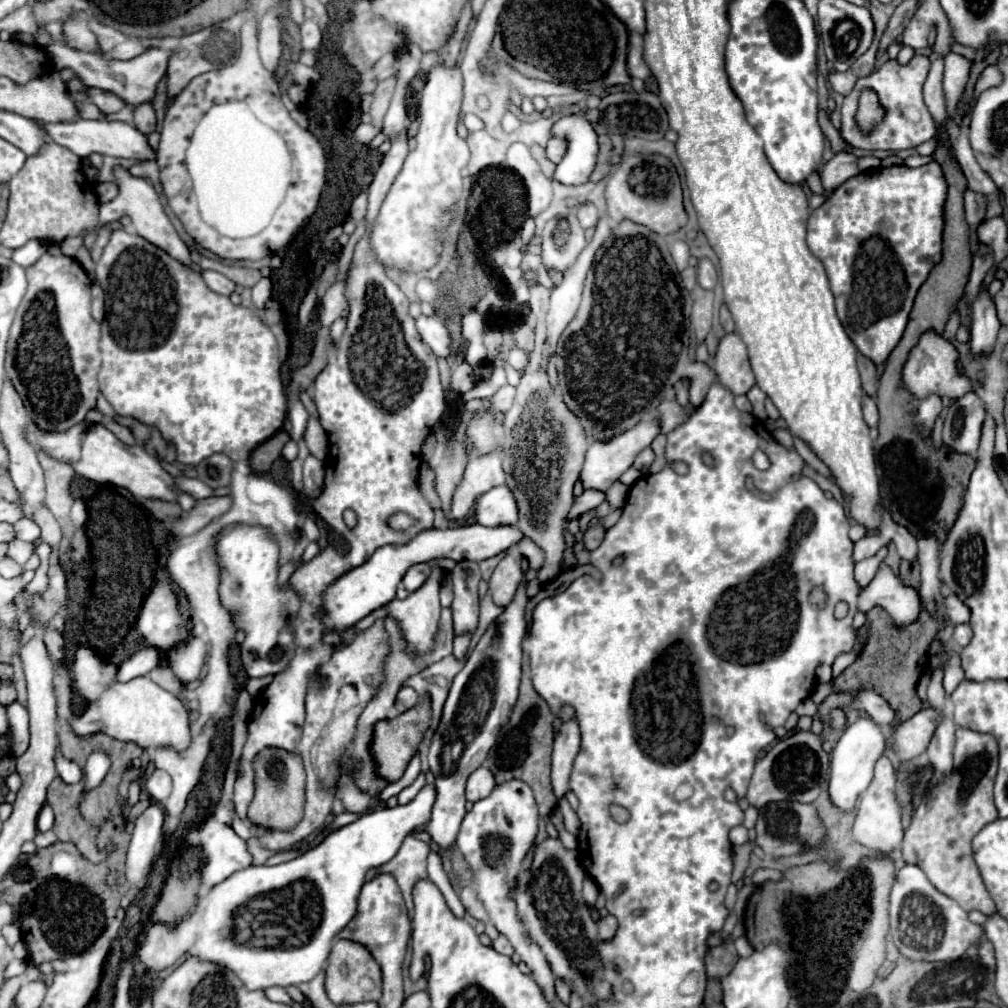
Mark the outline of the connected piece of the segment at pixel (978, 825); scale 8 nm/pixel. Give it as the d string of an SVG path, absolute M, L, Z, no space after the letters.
M967 728L957 730L957 742L955 742L955 770L949 778L941 778L941 782L929 790L927 796L921 798L915 816L911 820L911 826L905 830L903 838L903 856L907 862L913 862L927 874L931 884L943 892L945 896L953 898L963 910L979 910L983 914L993 914L995 904L991 902L983 880L979 878L979 868L973 862L971 854L971 838L989 822L997 820L995 806L993 806L993 782L997 774L997 762L999 762L999 742L993 734L983 734Z

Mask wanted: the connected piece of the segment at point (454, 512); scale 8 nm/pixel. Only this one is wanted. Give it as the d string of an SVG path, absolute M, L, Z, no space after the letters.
M499 448L491 454L469 460L463 480L453 494L451 508L445 512L445 528L459 528L459 520L467 516L467 512L471 510L479 494L485 494L487 490L505 484L501 458L503 458L503 452Z

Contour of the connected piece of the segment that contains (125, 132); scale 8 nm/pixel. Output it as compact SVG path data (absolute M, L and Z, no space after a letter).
M75 118L69 122L57 122L57 124L43 124L45 132L51 136L53 142L67 146L71 152L75 152L81 158L91 156L93 152L103 156L115 156L115 158L133 158L133 160L153 160L155 154L147 144L147 138L131 124L125 122L109 122L109 120L83 120Z

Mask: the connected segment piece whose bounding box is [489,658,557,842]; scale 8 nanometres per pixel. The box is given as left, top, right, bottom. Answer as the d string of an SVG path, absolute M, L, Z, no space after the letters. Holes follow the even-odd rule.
M525 658L525 668L523 668L523 680L519 688L519 702L515 704L515 710L511 714L509 724L499 732L497 744L491 748L489 754L489 770L495 774L497 784L505 784L509 780L523 780L525 784L531 786L537 806L539 806L539 832L537 832L537 842L547 838L545 832L545 820L549 814L557 808L557 798L553 796L551 790L551 748L553 748L553 714L549 712L547 704L539 694L535 692L531 684L531 674L529 674L529 662ZM543 792L543 800L541 800Z

